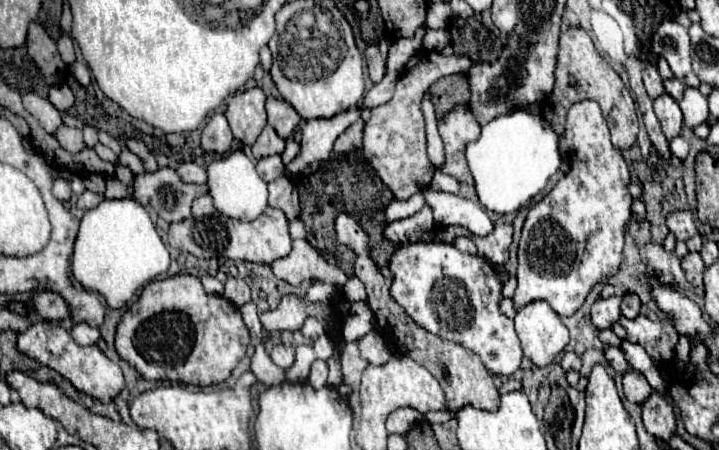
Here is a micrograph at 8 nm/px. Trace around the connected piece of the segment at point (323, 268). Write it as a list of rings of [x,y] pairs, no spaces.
[[[294,239],[290,255],[276,259],[270,263],[270,267],[278,279],[284,279],[292,285],[298,285],[302,279],[344,285],[348,279],[338,265],[330,265],[326,259],[322,259],[306,239]]]

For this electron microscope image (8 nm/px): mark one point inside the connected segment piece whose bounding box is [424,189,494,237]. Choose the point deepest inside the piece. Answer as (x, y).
(449, 209)

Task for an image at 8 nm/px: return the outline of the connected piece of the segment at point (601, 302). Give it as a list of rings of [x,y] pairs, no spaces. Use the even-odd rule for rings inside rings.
[[[612,295],[608,299],[598,299],[592,307],[592,321],[598,329],[612,327],[620,319],[622,295]]]

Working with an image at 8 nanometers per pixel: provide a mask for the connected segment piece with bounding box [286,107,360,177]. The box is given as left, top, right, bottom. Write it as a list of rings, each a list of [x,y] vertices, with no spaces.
[[[356,107],[342,111],[330,119],[312,119],[306,121],[302,129],[302,141],[300,141],[300,155],[286,165],[286,175],[308,175],[318,169],[322,161],[326,161],[332,153],[334,141],[360,117],[360,111]]]

